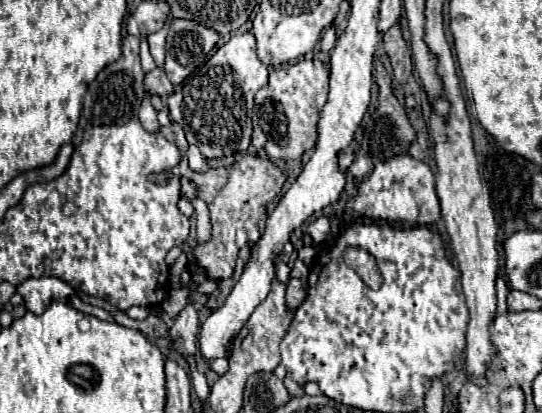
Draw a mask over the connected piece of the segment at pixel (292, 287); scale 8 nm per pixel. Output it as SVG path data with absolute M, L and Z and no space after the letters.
M291 278L289 284L287 284L287 294L285 294L285 300L287 300L287 308L295 312L295 308L303 302L307 290L305 290L305 284L299 280L299 278Z

